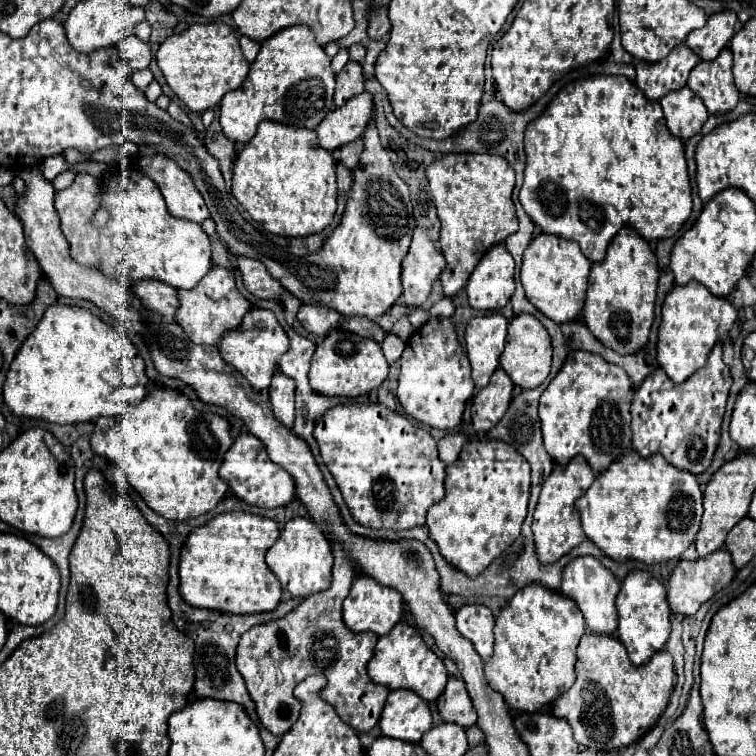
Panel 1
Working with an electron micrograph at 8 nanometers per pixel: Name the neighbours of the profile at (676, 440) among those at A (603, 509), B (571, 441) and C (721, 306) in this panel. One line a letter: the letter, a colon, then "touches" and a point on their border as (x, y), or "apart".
A: touches (665, 459)
B: touches (631, 419)
C: touches (694, 371)

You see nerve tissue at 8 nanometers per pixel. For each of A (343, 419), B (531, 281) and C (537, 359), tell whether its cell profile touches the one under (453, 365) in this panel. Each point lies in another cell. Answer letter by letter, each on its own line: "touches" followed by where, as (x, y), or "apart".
A: touches (411, 418)
B: apart
C: apart

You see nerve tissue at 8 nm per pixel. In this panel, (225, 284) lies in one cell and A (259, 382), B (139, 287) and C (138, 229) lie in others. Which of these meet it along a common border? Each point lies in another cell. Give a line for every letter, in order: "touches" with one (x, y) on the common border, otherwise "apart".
A: touches (234, 328)
B: touches (178, 305)
C: touches (198, 283)

